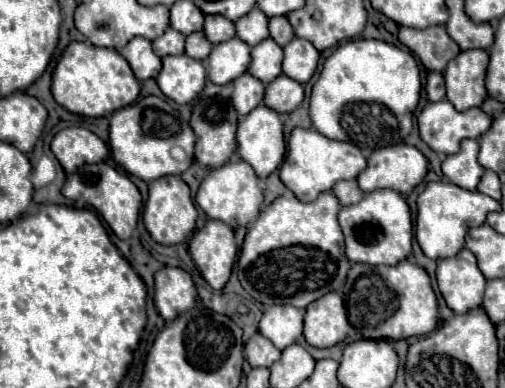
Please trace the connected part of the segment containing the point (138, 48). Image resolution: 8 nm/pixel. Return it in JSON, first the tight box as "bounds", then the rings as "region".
{"bounds":[119,37,161,81],"region":[[[133,37],[119,53],[129,61],[129,65],[139,81],[157,77],[161,71],[161,59],[155,55],[151,41],[143,39],[143,37]]]}

